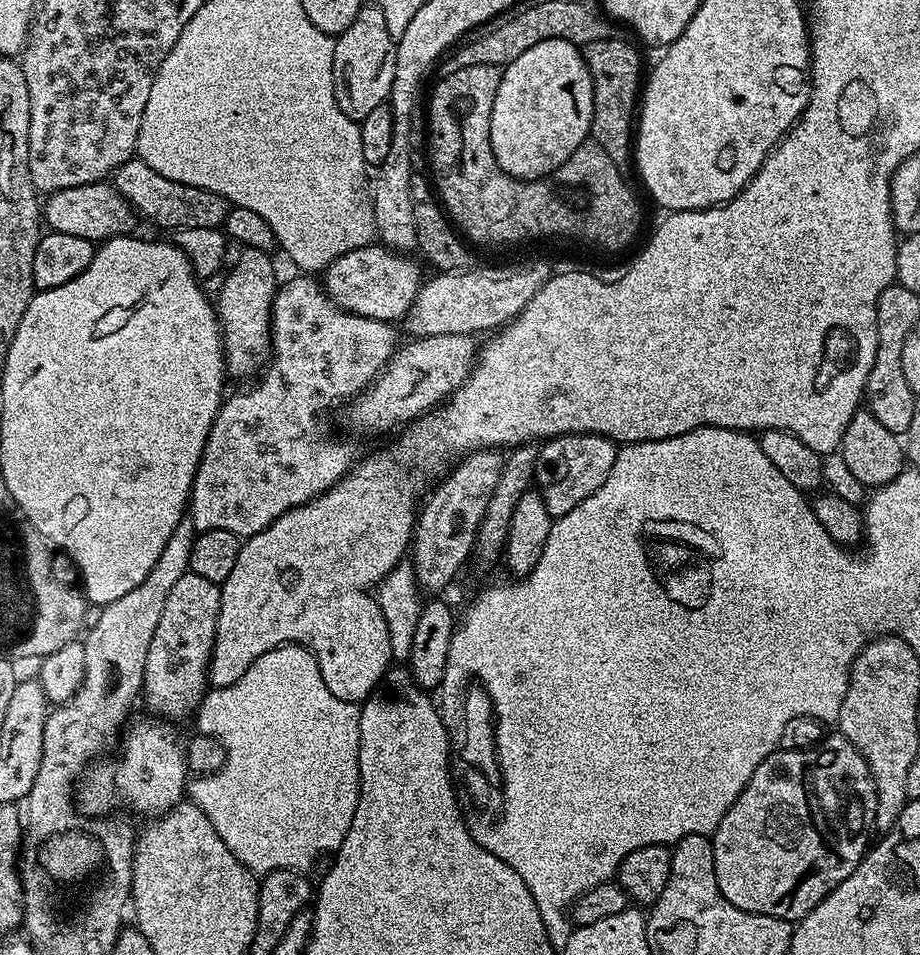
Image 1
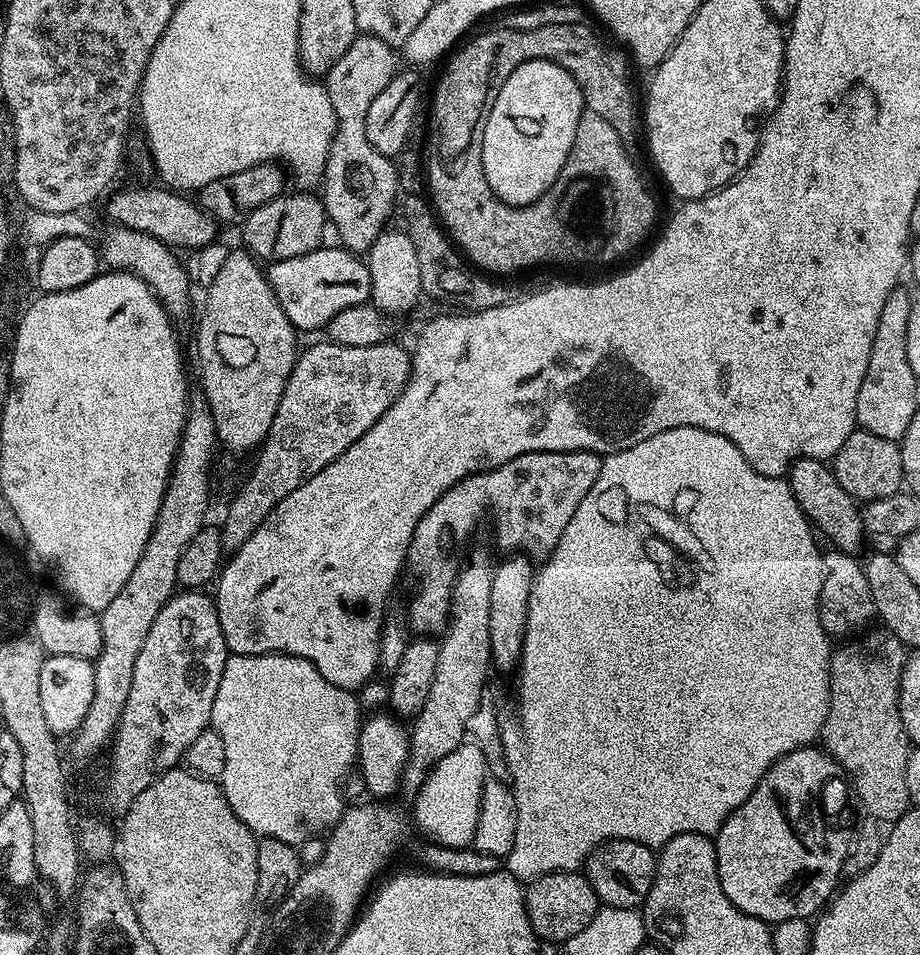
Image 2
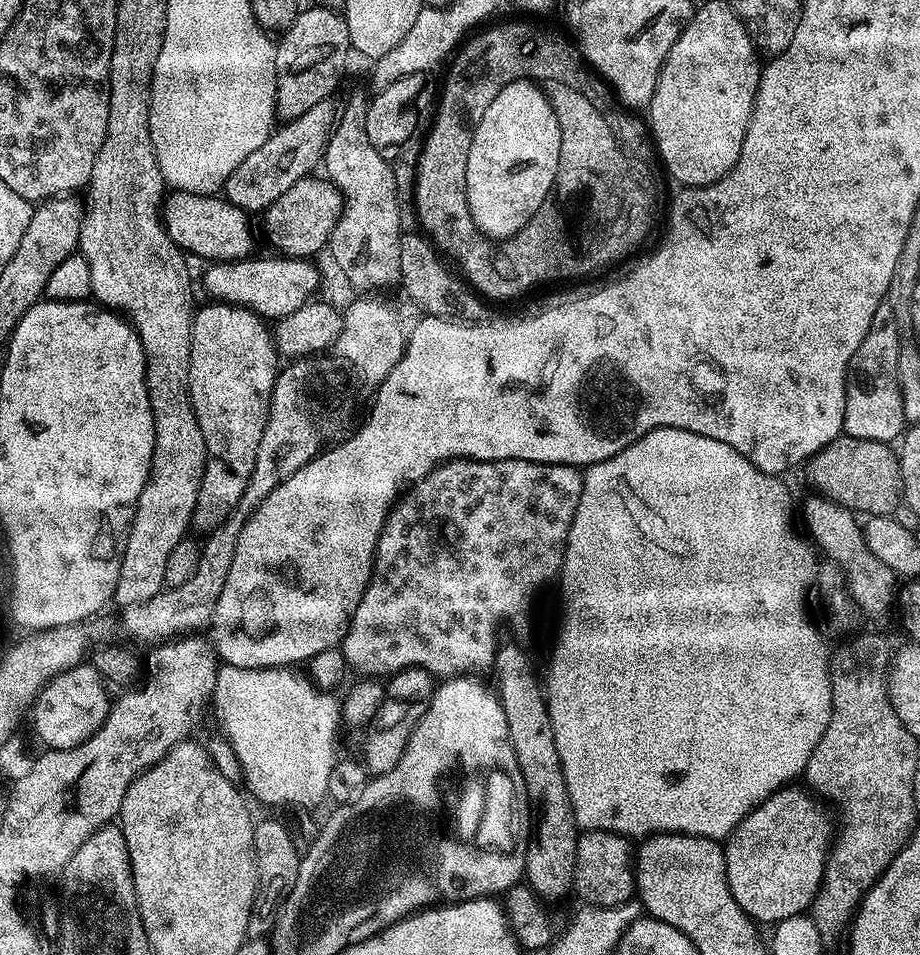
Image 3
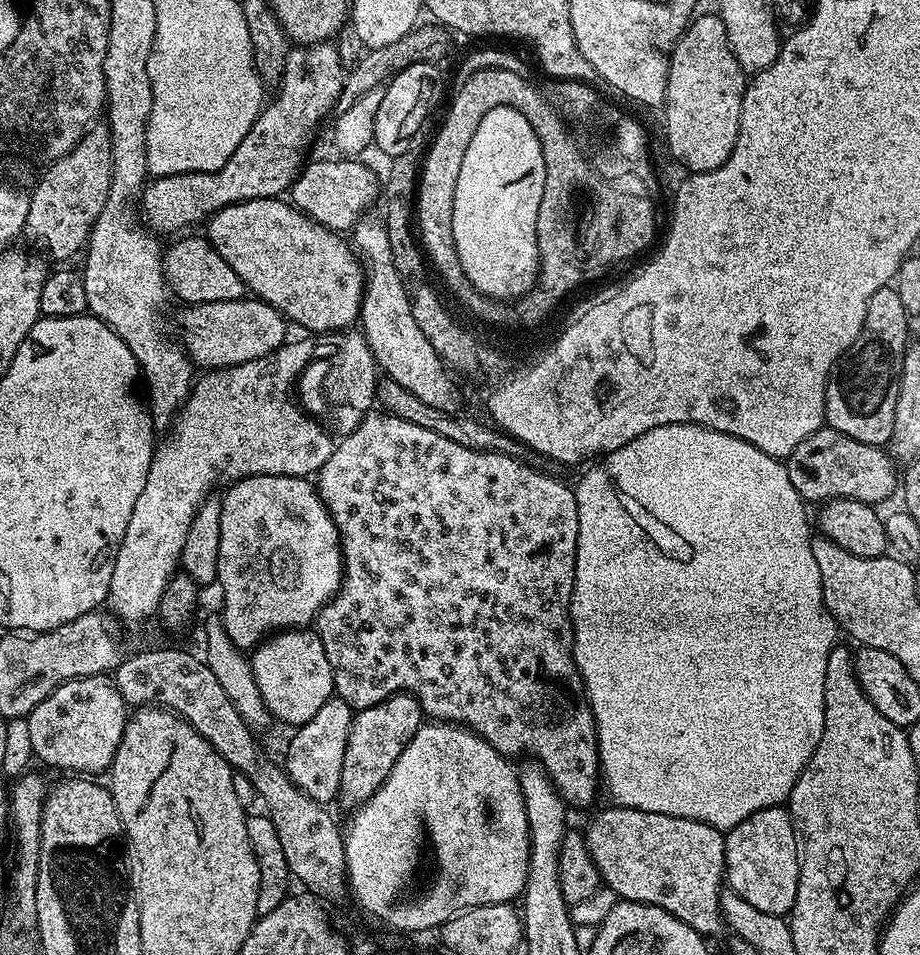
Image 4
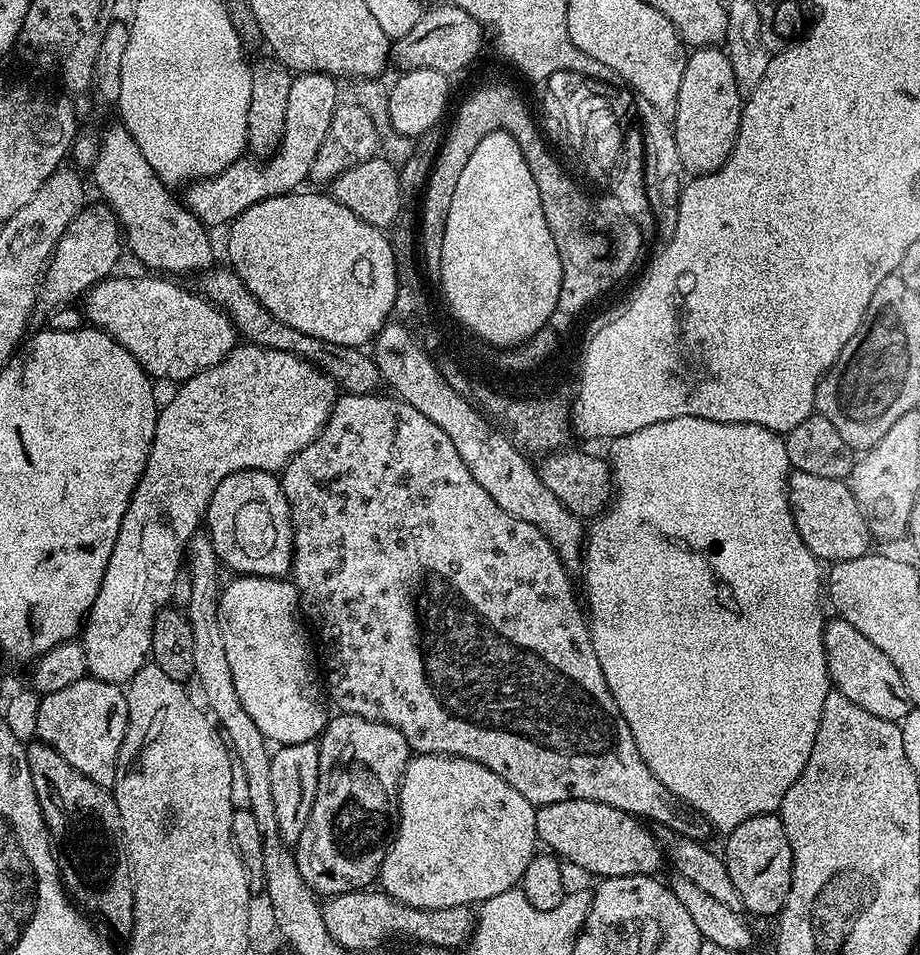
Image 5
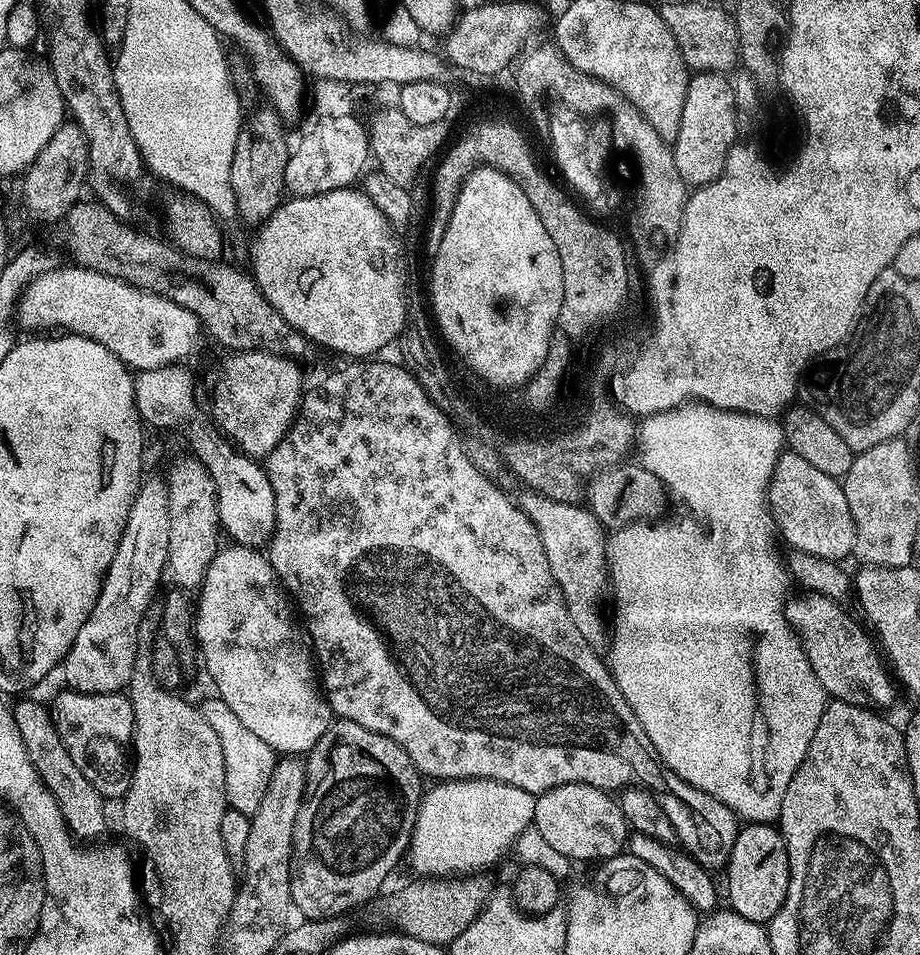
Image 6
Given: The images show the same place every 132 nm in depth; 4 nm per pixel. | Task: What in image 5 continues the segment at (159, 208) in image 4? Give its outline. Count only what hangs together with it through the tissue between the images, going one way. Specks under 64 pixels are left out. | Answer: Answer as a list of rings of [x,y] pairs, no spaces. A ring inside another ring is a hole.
[[[325,72],[297,75],[290,86],[290,102],[286,102],[286,130],[275,152],[267,158],[235,160],[217,176],[208,176],[205,180],[189,183],[186,188],[188,193],[182,196],[184,207],[195,214],[205,228],[215,230],[219,224],[231,224],[243,212],[250,210],[250,206],[266,198],[297,191],[303,185],[300,183],[311,177],[318,146],[322,146],[326,139],[326,130],[330,130],[330,118],[334,118],[338,107],[336,84],[337,81]],[[95,203],[81,208],[80,213],[70,222],[70,226],[66,226],[62,238],[58,238],[58,246],[52,251],[52,257],[44,267],[44,275],[40,281],[34,309],[37,317],[47,317],[53,308],[68,306],[75,296],[81,297],[97,281],[107,280],[117,271],[120,248],[122,252],[122,229],[107,204]]]

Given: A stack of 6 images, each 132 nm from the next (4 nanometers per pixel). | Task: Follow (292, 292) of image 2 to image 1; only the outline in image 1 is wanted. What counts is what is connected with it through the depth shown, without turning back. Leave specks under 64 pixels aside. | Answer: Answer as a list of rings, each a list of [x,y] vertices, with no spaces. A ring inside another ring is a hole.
[[[379,242],[367,244],[358,250],[350,250],[345,256],[339,256],[334,262],[330,262],[324,269],[324,290],[339,308],[348,312],[375,320],[403,321],[422,283],[421,261],[411,260],[410,257],[411,255],[403,252],[385,248]]]

